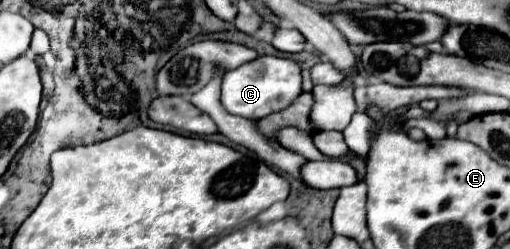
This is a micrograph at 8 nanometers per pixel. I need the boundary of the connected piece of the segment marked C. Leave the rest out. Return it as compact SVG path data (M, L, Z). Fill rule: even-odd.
M259 56L235 70L225 72L221 84L221 104L229 114L259 120L291 106L293 100L303 94L301 80L301 66L295 60L279 56Z

